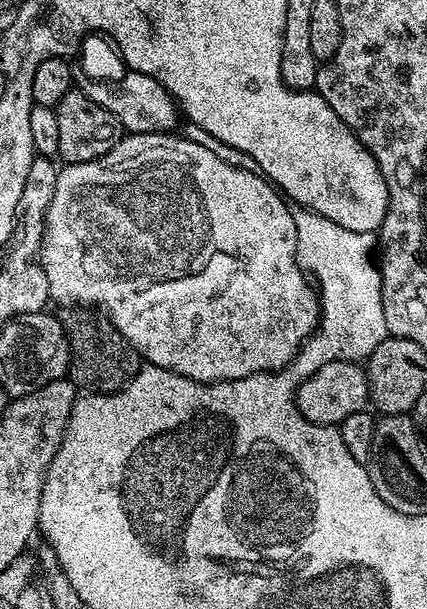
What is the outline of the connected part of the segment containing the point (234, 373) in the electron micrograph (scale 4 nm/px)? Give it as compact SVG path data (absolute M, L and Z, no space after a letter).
M176 132L166 134L128 134L121 137L120 143L110 152L106 152L106 156L95 158L89 162L73 162L61 169L58 176L58 184L54 188L54 200L50 200L48 219L44 225L44 243L40 245L40 267L46 272L49 295L55 301L57 298L60 302L73 302L71 305L76 308L95 308L97 311L102 312L105 318L109 318L112 321L114 328L118 328L118 332L122 332L122 336L126 336L126 340L140 353L141 359L145 363L157 366L163 370L169 370L175 374L180 374L184 378L192 379L193 382L202 382L205 384L209 382L233 382L251 374L266 374L282 370L285 366L291 364L300 347L308 341L309 336L316 331L317 326L320 324L320 299L317 291L310 285L309 279L296 262L294 213L291 209L288 210L289 203L285 201L280 191L267 178L256 172L247 174L246 171L239 170L236 166L231 166L226 159L219 158L210 147L203 146L202 143L195 142L192 138L179 138L178 135L179 133Z

